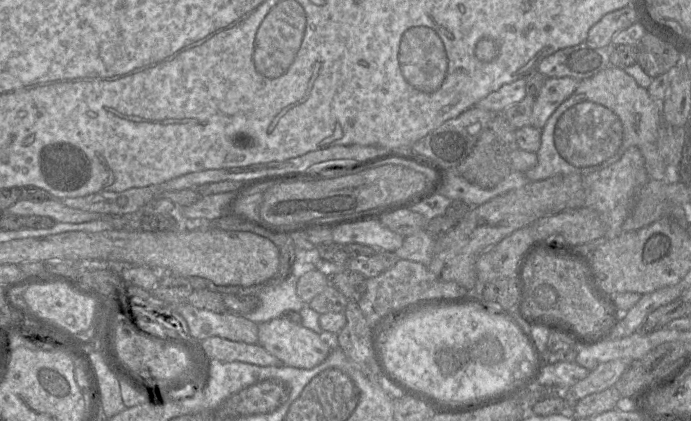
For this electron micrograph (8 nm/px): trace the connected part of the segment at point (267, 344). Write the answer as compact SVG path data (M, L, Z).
M275 318L258 324L258 344L277 357L286 366L311 369L322 363L336 344L336 334L323 331L320 334L285 318Z

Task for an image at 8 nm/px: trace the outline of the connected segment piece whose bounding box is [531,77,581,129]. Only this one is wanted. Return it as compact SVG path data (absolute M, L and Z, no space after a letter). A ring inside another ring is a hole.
M571 77L547 78L534 100L531 125L542 129L554 111L574 93L580 81Z

